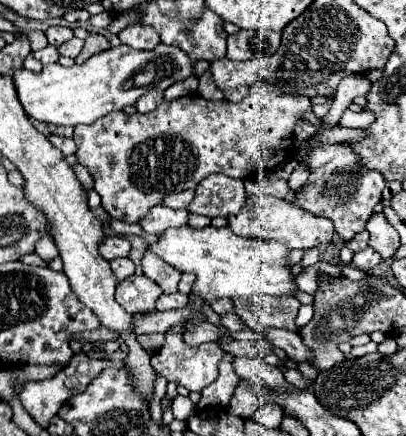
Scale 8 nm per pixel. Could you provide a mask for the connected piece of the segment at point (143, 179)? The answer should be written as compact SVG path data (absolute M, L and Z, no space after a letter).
M258 80L250 86L250 94L242 102L214 102L198 94L188 94L176 100L164 100L150 114L112 112L90 126L76 126L72 138L78 146L78 162L86 166L94 178L94 190L100 194L102 208L112 218L134 224L170 192L196 190L196 186L210 174L220 172L244 180L252 172L274 170L274 166L292 156L294 126L302 122L300 114L310 108L312 104L306 96L288 94L270 82Z

